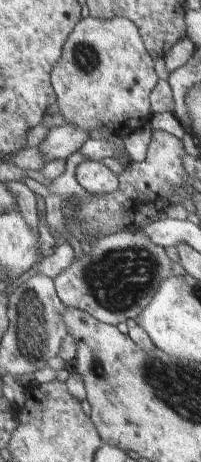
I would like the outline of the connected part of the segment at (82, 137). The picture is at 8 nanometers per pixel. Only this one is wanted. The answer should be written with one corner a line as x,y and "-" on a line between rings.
66,123
62,127
51,127
46,140
39,146
44,152
47,162
52,162
59,158
67,159
78,152
89,137
88,131

